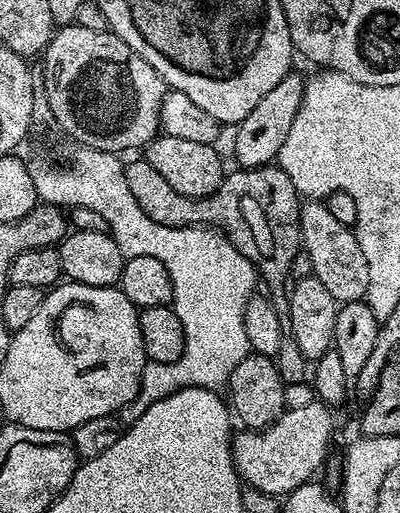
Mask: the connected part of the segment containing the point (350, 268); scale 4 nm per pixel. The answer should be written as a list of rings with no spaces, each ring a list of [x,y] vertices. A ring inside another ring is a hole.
[[[308,201],[301,206],[300,241],[303,254],[308,254],[311,274],[326,285],[330,297],[334,297],[337,304],[359,303],[367,296],[370,269],[366,256],[362,254],[362,245],[358,245],[358,237],[352,227],[342,225],[342,221],[337,221],[330,214],[327,202]]]

